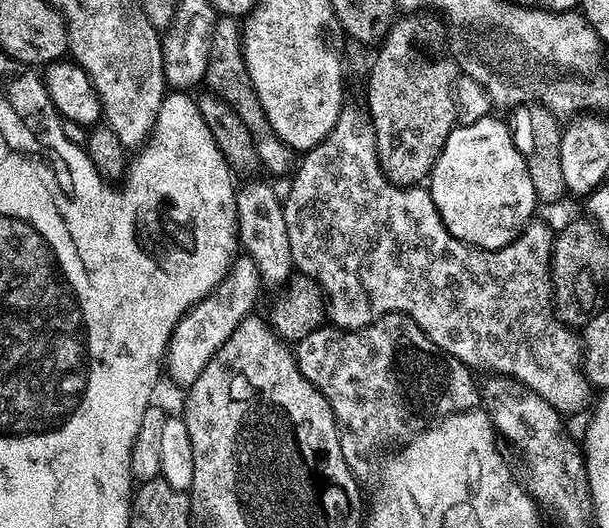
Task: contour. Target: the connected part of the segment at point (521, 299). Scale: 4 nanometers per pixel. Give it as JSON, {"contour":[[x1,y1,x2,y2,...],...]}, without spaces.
{"contour":[[342,105,339,120,335,120,335,128,331,128,331,132,315,148,304,151,302,158,305,159,302,162,300,159,296,163,295,173,292,175,294,178,293,183,289,186,289,199,286,197,283,202,287,236,291,244,291,256,294,267,300,273,307,274,311,278,317,274,315,281,320,284,322,290,327,286,329,289,325,293,333,290,333,294,327,298,327,302,337,302,337,318,341,318,341,322,353,322,353,330,358,330,361,326,369,326,375,320,379,320,384,314,406,314,407,317,415,320,415,324,419,324,419,328,423,328,423,332,427,332,427,336,431,336,431,340,435,340,435,344,439,344,439,348,443,348,448,354,455,355,464,366,477,372,485,370,484,372,508,376,510,379,518,378,519,381,525,382,524,389,526,391,547,400,548,404,553,405,562,415,569,416,576,410,583,409,585,405,587,405,586,407,590,405,591,383,583,369,582,339,576,329,570,328,562,321,555,309,555,291,551,269,554,231,549,231,543,223,533,220,512,241,498,250,479,250,472,246,466,246,446,230,428,189,422,188,420,185,394,186,392,182,387,180,387,176,381,171,381,165,377,159,377,133,373,122,369,119,368,109,364,105]]}

